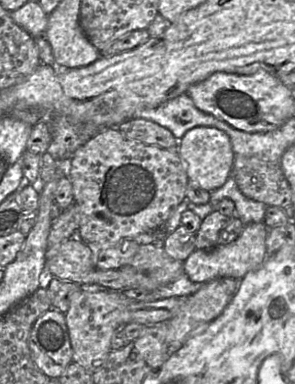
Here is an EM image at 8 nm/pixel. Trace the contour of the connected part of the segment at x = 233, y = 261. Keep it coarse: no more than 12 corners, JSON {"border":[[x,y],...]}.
{"border":[[247,224],[211,250],[195,249],[184,274],[195,283],[242,279],[265,262],[268,230]]}

